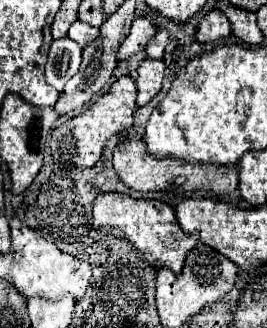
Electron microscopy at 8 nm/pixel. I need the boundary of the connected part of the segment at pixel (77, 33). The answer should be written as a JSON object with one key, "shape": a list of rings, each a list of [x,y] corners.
{"shape":[[[76,20],[70,30],[68,30],[68,38],[72,38],[74,42],[78,42],[80,48],[86,48],[90,42],[94,42],[96,38],[100,36],[100,28],[94,28],[94,26],[88,26],[86,22],[80,22]]]}

